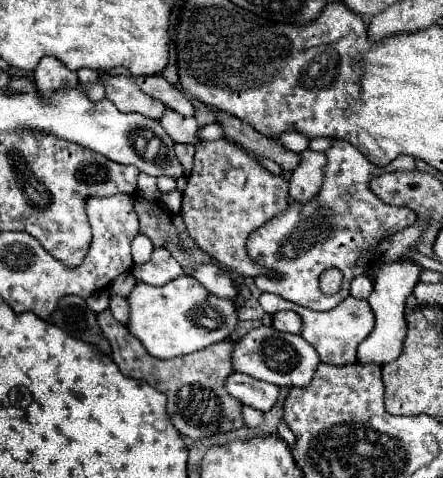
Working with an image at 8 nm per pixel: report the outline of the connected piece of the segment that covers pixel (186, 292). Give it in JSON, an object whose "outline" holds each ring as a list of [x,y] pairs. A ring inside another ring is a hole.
{"outline":[[[181,275],[179,279],[163,285],[163,287],[153,287],[147,283],[137,283],[131,291],[131,295],[127,297],[129,307],[131,307],[131,315],[129,315],[129,331],[143,343],[143,347],[157,359],[173,359],[173,357],[181,357],[181,355],[189,355],[195,351],[201,351],[213,343],[225,341],[229,337],[233,337],[239,317],[237,317],[237,307],[233,303],[233,299],[219,299],[215,295],[211,295],[205,287],[201,287],[197,283],[197,279],[193,279],[191,275]]]}

